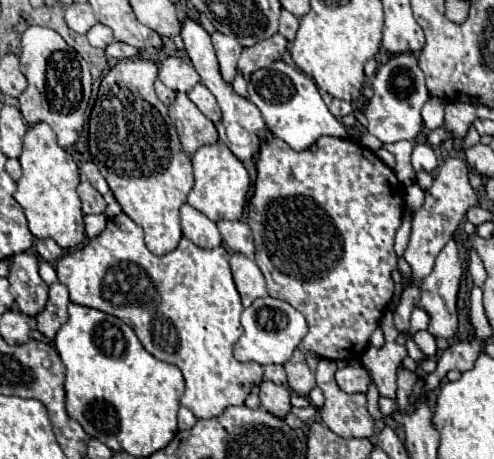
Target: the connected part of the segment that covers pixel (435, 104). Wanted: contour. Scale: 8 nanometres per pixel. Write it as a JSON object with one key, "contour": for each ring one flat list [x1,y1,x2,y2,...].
{"contour":[[431,97,425,107,422,108,421,115,423,118,424,126,429,130,435,129,435,127,441,127,443,125,443,107,447,103,443,99,435,99]]}

